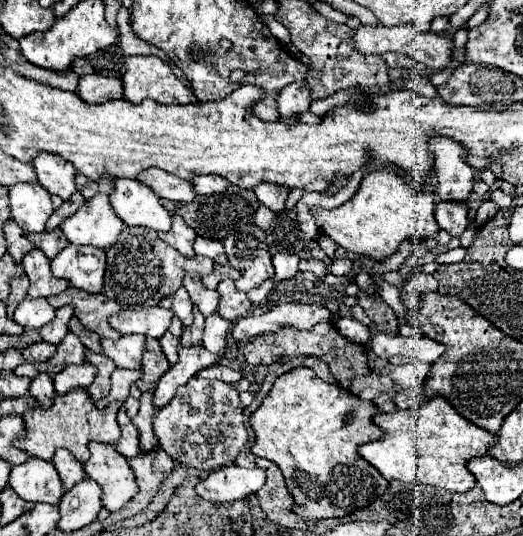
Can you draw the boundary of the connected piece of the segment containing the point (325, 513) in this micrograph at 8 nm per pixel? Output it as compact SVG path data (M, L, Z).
M294 368L288 374L282 374L274 384L260 408L250 416L250 426L256 434L256 440L250 448L254 456L262 456L278 464L286 478L286 486L294 498L294 514L304 520L320 520L320 518L336 518L350 516L356 510L370 506L376 498L380 498L388 482L380 476L380 472L364 462L364 458L356 452L360 444L372 442L380 438L384 432L372 422L376 414L376 406L372 402L362 402L358 396L342 390L338 384L328 384L318 380L310 368Z

